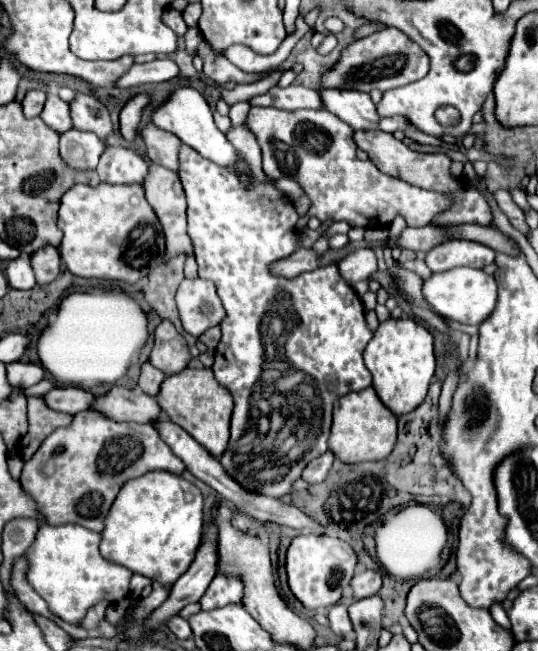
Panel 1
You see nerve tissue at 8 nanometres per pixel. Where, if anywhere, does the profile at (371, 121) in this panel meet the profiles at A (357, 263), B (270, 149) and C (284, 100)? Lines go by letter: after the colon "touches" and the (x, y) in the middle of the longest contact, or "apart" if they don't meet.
A: apart
B: touches (339, 118)
C: touches (322, 99)

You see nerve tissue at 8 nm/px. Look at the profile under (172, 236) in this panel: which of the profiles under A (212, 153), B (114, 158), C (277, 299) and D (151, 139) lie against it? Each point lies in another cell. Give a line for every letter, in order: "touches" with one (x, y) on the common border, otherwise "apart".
A: apart
B: touches (146, 175)
C: touches (186, 213)
D: touches (164, 167)

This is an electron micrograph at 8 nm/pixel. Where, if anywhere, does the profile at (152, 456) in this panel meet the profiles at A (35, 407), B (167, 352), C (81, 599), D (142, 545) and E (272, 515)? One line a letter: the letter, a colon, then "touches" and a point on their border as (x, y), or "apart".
A: touches (47, 438)
B: apart
C: touches (72, 523)
D: touches (127, 482)
E: touches (168, 445)

